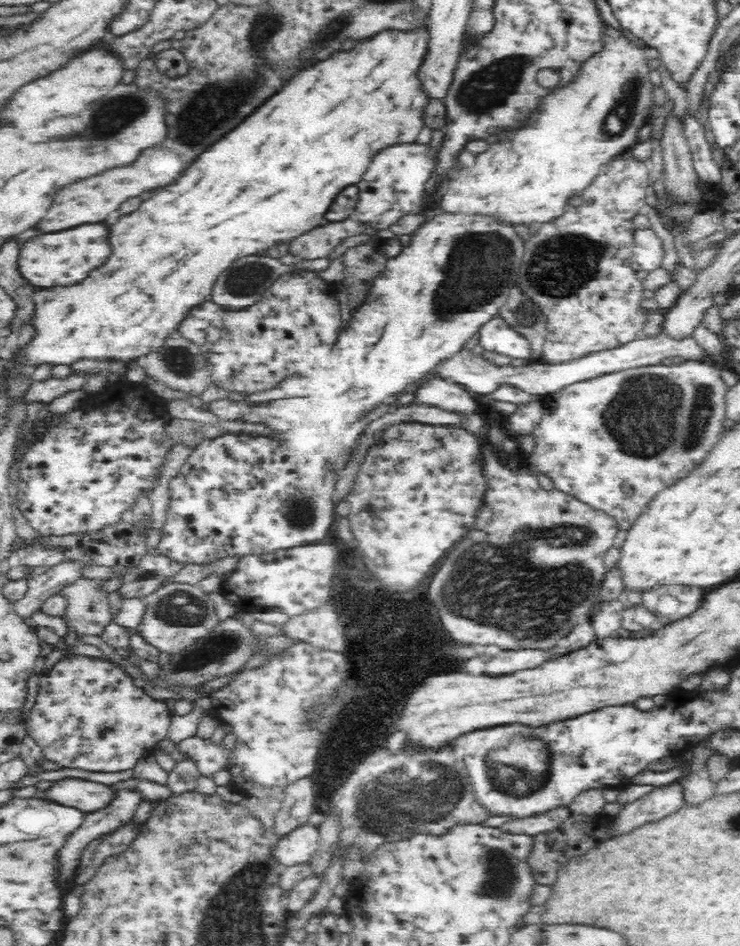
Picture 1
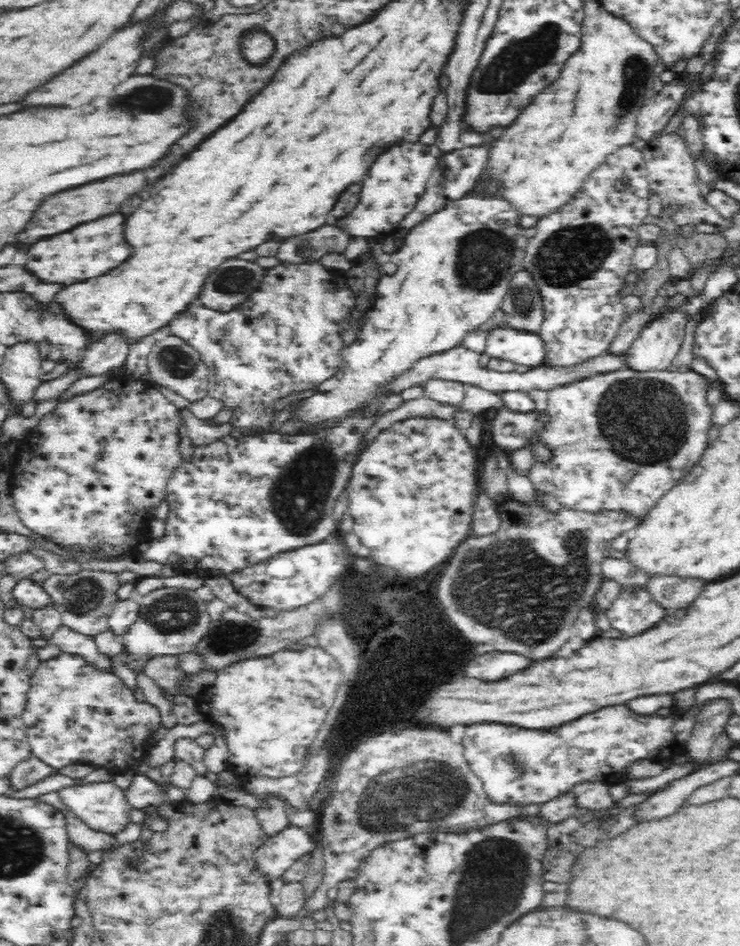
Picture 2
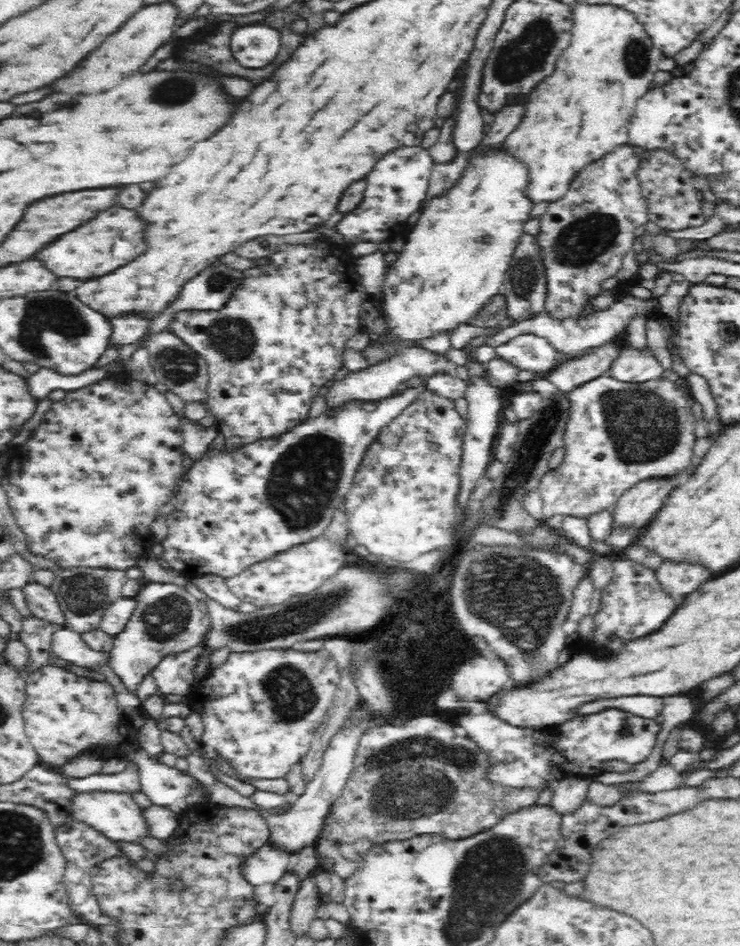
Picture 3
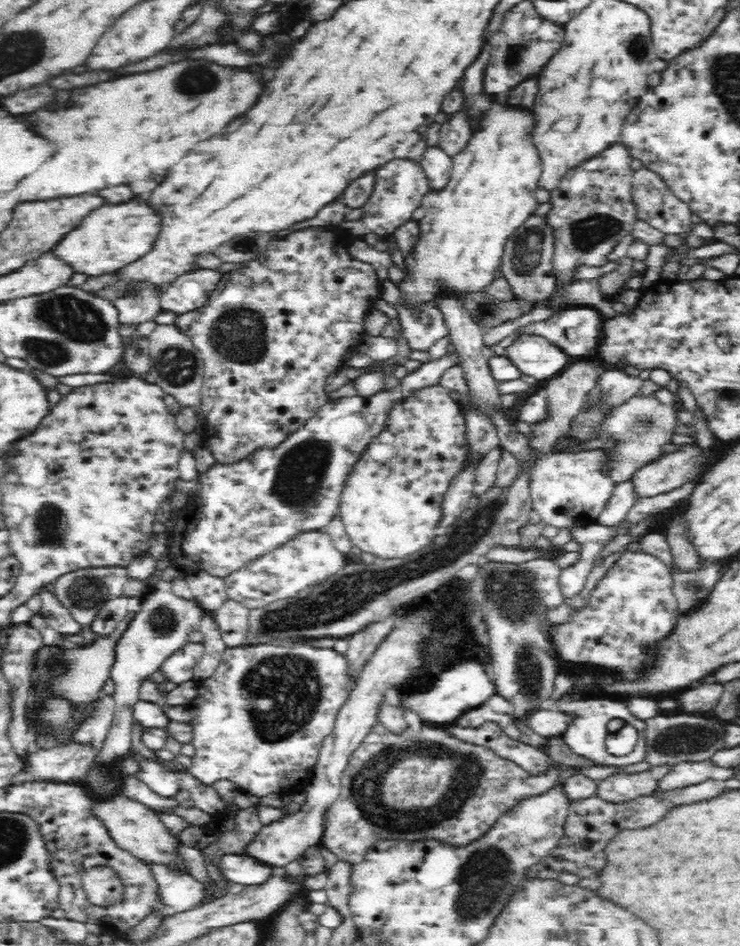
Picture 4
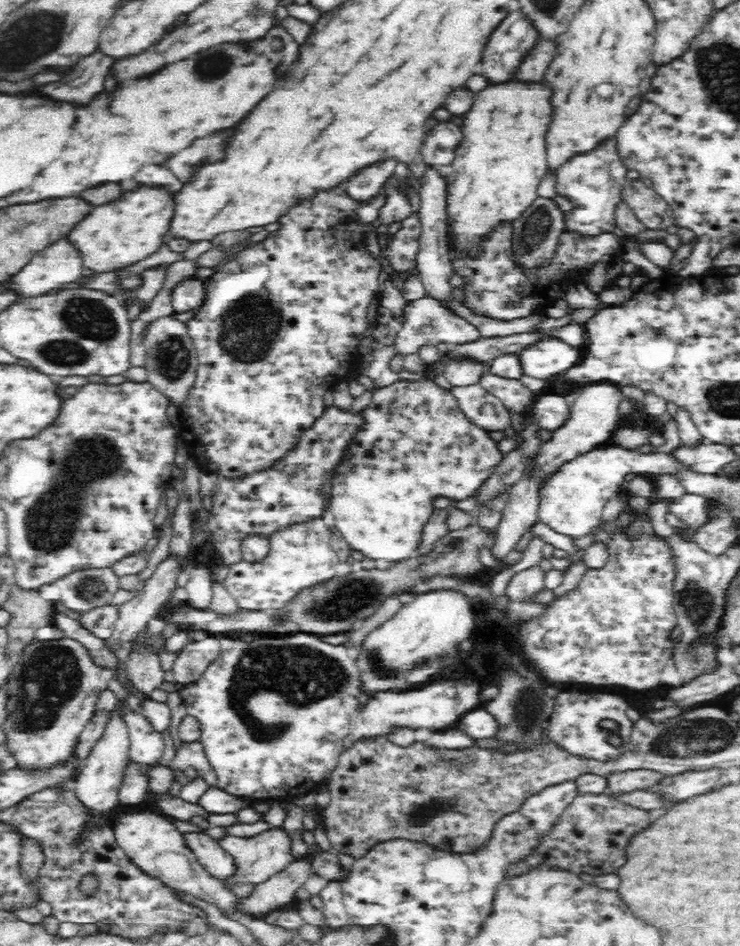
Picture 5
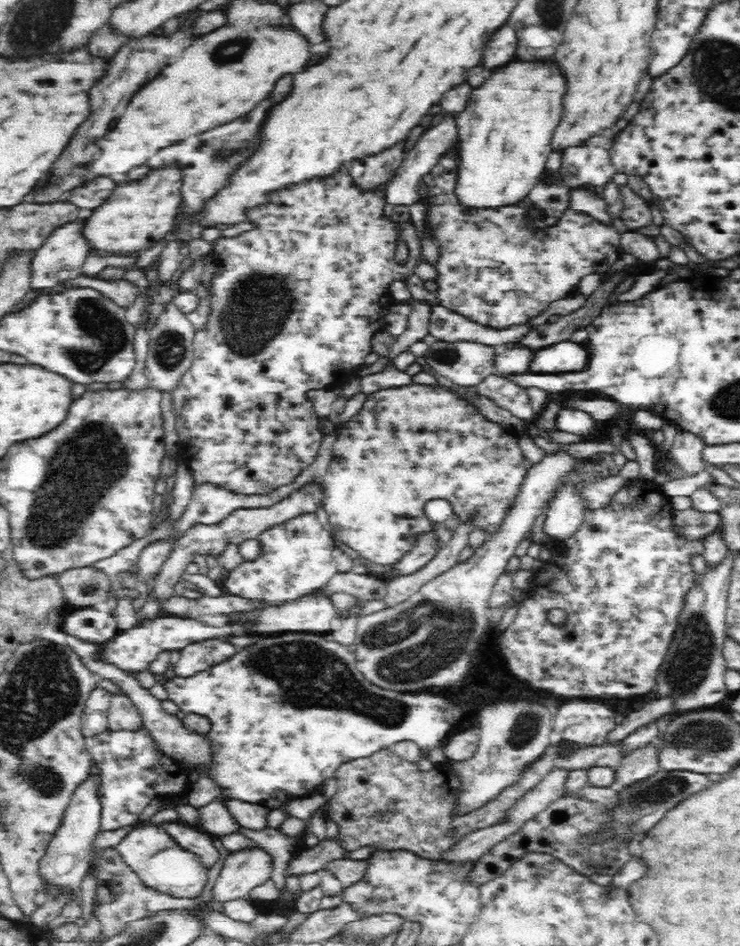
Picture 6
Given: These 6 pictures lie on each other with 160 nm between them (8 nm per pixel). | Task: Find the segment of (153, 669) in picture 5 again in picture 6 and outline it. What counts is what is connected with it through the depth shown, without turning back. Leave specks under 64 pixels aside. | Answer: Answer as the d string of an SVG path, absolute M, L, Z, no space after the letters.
M168 616L164 618L154 618L154 620L142 620L135 627L122 632L122 634L112 638L110 641L104 643L106 650L102 652L104 659L112 661L117 664L122 670L128 670L136 676L144 674L144 670L150 671L152 662L160 656L161 652L165 650L179 650L192 644L193 642L200 642L206 639L226 639L228 634L232 634L233 626L238 625L246 632L250 633L250 629L245 624L226 623L223 627L214 627L206 623L202 623L198 619L191 619L188 617Z

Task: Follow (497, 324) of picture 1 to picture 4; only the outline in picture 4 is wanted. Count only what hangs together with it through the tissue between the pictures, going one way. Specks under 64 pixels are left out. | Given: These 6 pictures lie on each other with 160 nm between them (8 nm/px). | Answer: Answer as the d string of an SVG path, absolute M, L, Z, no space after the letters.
M524 334L506 348L506 357L521 374L548 380L558 374L566 364L568 355L543 336Z

